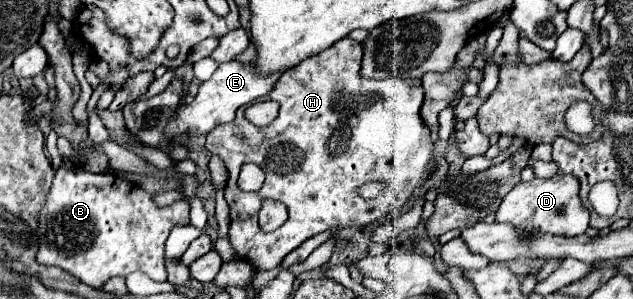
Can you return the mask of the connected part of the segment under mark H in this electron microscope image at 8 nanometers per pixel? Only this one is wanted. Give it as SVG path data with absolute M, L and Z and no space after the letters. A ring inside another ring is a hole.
M348 36L338 40L334 46L330 46L328 50L312 56L312 58L306 58L300 62L300 66L294 66L290 70L286 70L280 80L276 82L276 86L272 88L272 92L268 96L264 96L262 100L276 100L280 104L280 114L274 122L270 122L268 126L260 128L260 126L254 126L252 122L248 122L248 118L244 116L244 110L248 106L240 106L236 110L236 118L234 122L228 122L228 124L220 124L216 126L210 134L208 134L208 140L206 140L206 148L212 152L212 154L218 154L224 162L226 162L226 168L228 168L228 182L226 182L226 190L224 190L224 196L226 196L226 202L230 206L230 228L228 228L228 240L232 244L232 248L236 250L238 258L240 260L246 260L250 262L250 266L254 268L256 274L260 272L266 272L266 270L274 270L282 264L282 260L292 252L296 250L302 242L306 242L308 238L328 230L330 226L340 226L340 228L348 228L348 226L360 226L360 224L370 224L370 222L378 222L382 218L386 218L392 210L400 210L412 196L414 196L414 190L420 188L428 176L430 176L430 170L434 166L434 142L430 140L430 132L428 132L428 126L424 124L424 120L420 120L420 104L424 100L424 92L422 92L422 82L420 80L402 80L402 78L386 78L386 80L366 80L360 76L360 60L362 60L362 46L354 40L350 40ZM246 162L254 162L258 164L264 174L266 174L266 180L262 184L262 188L258 192L244 192L238 188L238 172L240 172L240 166L246 164ZM368 182L382 182L384 184L384 190L380 192L378 198L374 200L364 200L360 194L358 194L358 188L362 188L364 184ZM262 200L278 200L282 204L286 204L288 208L288 214L290 214L290 224L282 224L278 230L274 232L264 232L258 224L258 212L262 208Z

